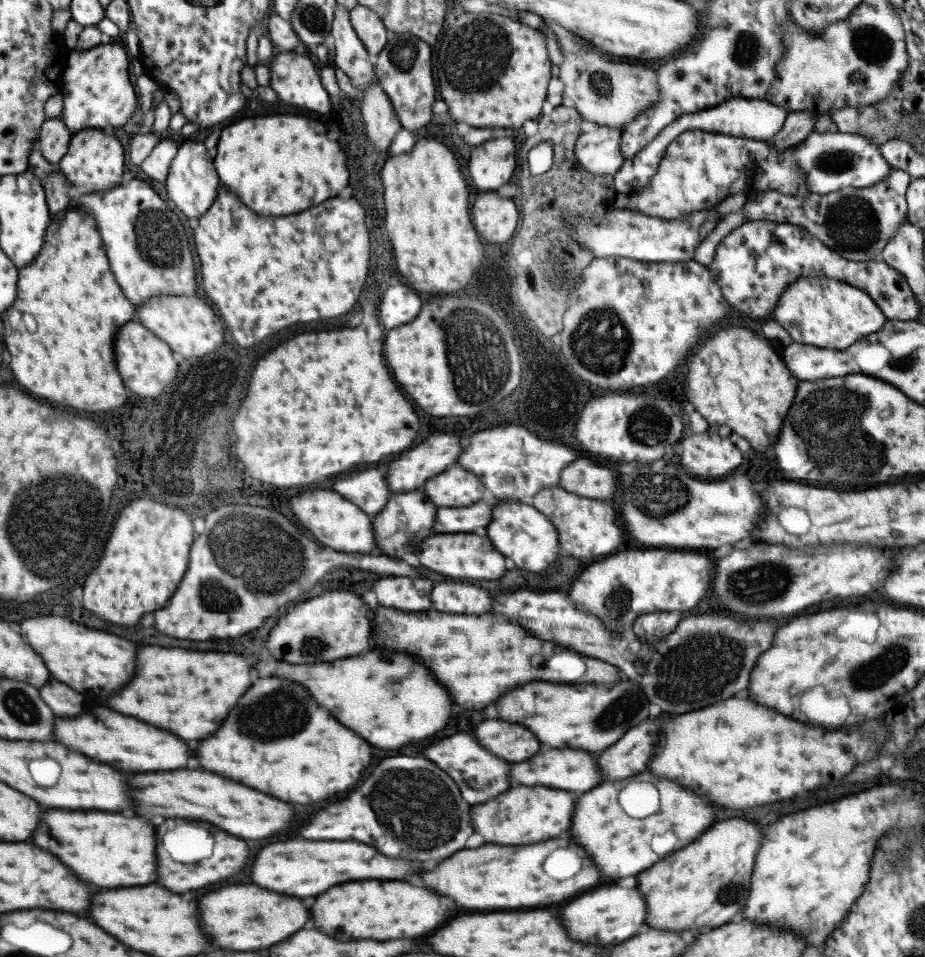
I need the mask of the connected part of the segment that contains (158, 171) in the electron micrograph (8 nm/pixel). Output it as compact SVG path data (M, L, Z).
M166 138L158 141L153 150L139 165L141 170L152 180L163 182L166 179L169 165L173 160L178 147L178 140Z

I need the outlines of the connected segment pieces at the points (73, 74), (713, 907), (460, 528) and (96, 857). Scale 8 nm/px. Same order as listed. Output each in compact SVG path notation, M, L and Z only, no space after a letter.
M104 40L101 45L97 45L85 50L70 50L69 56L66 60L66 66L61 75L61 89L59 94L62 96L62 109L59 118L63 121L71 134L79 132L83 129L99 129L102 130L104 126L117 127L123 126L133 110L137 108L137 96L135 90L129 83L129 49L124 48L117 43Z
M731 818L713 824L709 832L703 831L689 846L637 874L637 890L647 906L644 928L702 932L737 919L747 902L755 854L761 840L761 830L755 824Z
M493 498L491 502L475 502L467 508L437 508L433 532L437 534L453 534L453 532L475 532L475 528L485 528L493 505L501 498Z
M45 810L39 814L39 826L31 834L31 842L55 854L79 880L93 886L141 886L155 880L153 828L141 818L123 818L99 810L81 810L79 814Z

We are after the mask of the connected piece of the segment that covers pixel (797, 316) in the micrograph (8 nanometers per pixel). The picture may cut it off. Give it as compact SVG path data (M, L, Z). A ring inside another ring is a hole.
M800 276L786 286L774 306L771 320L781 324L795 342L831 350L846 350L860 338L877 332L887 321L875 302L862 290L817 276Z

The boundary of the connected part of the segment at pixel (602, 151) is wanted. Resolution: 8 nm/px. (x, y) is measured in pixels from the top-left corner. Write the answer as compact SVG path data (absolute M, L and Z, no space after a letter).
M597 128L593 132L581 134L575 141L575 159L587 172L605 175L610 179L624 161L620 153L620 133L620 129Z

